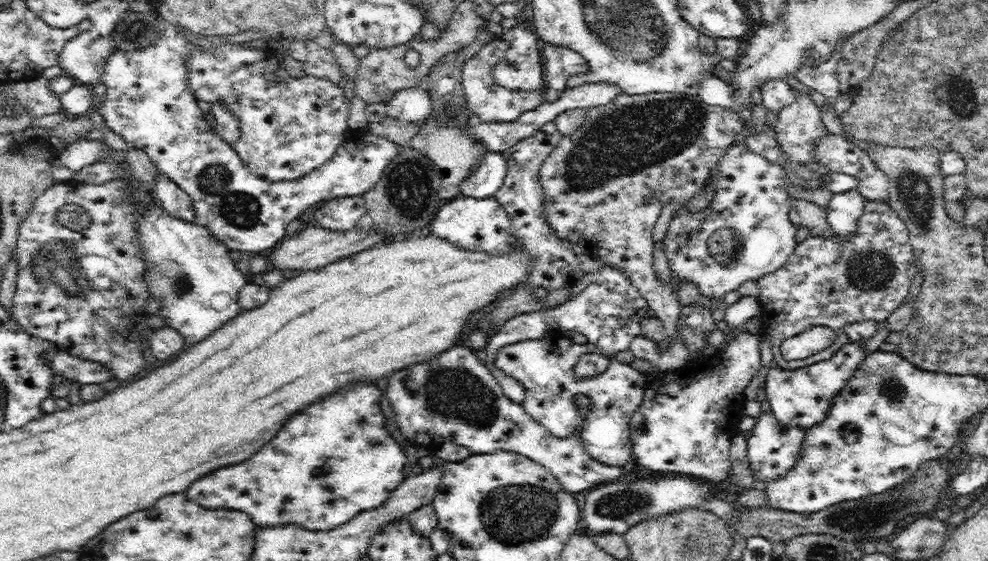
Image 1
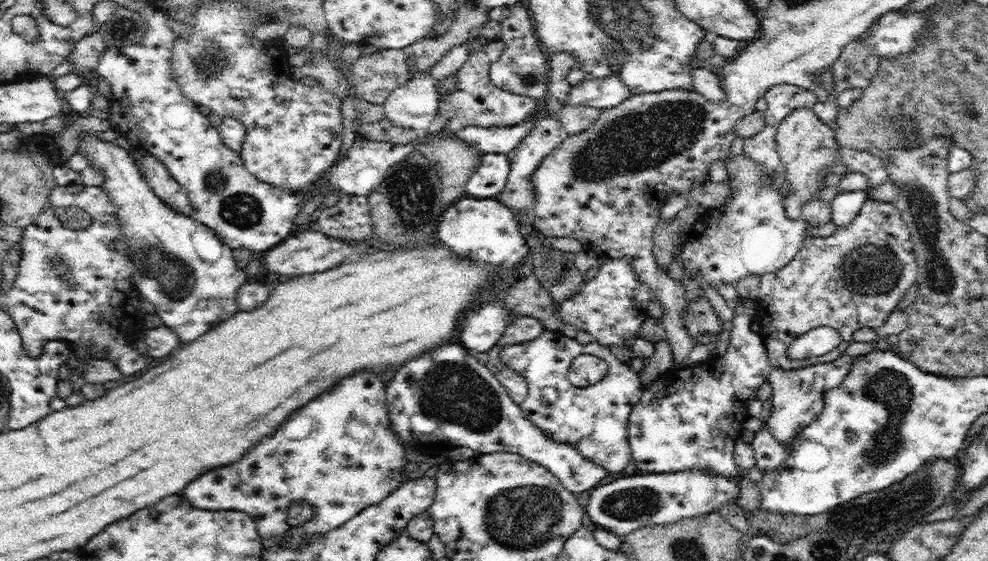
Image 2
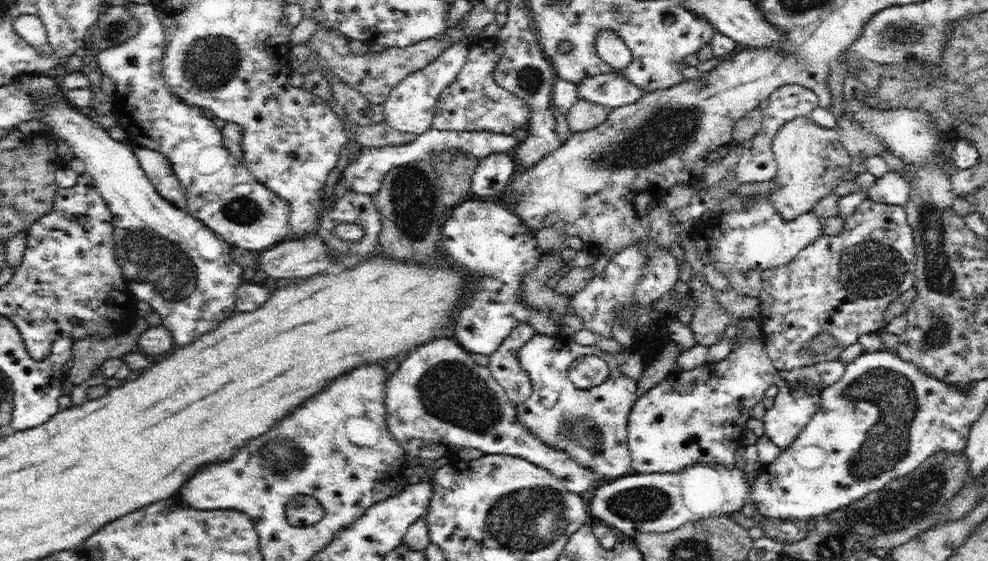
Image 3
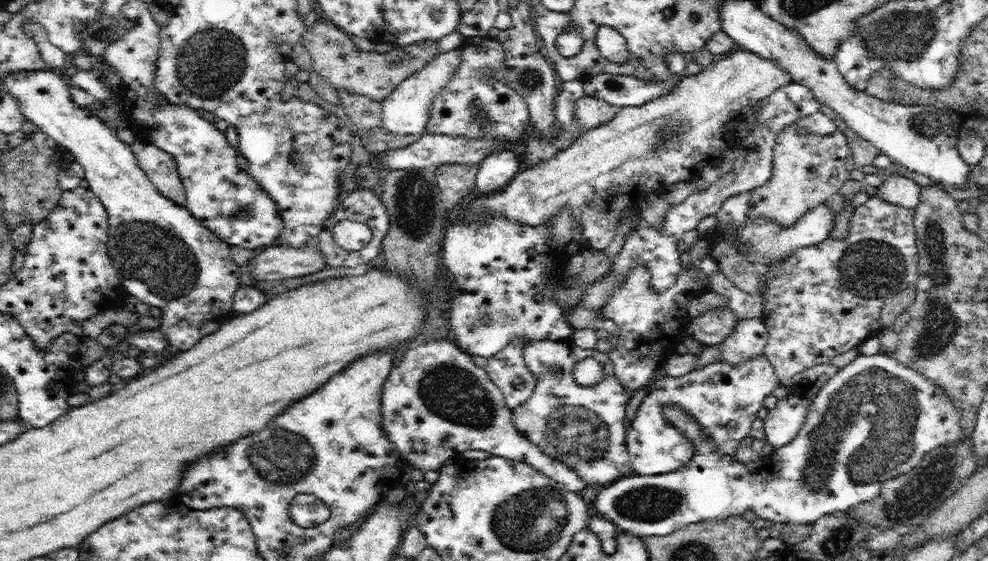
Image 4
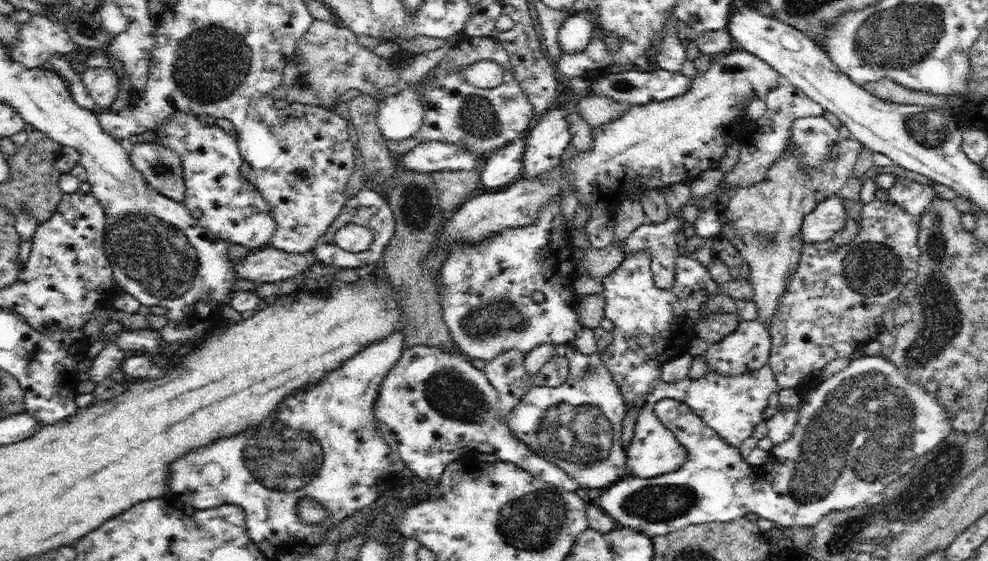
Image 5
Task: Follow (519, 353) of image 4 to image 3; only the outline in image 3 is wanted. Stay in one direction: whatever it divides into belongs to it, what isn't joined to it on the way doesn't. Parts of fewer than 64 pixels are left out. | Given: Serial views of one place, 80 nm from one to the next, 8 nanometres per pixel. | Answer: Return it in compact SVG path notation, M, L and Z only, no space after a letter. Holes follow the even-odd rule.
M527 324L512 328L512 332L504 338L500 348L490 355L487 368L494 380L504 388L510 403L524 403L531 396L533 387L528 374L521 368L516 352L535 335L535 330Z

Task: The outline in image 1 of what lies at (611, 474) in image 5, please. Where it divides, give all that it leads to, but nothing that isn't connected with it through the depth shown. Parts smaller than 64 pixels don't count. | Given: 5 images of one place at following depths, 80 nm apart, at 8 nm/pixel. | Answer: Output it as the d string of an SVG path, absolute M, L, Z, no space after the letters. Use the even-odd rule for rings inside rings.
M548 331L536 340L525 340L498 349L495 366L524 386L525 411L544 426L550 434L560 438L576 435L583 440L586 452L598 462L610 466L624 466L633 459L630 420L642 404L647 390L647 378L628 363L612 358L608 369L597 378L576 380L574 368L582 354L596 352L590 343L577 344L559 331ZM583 395L590 401L587 413L580 413L576 398Z

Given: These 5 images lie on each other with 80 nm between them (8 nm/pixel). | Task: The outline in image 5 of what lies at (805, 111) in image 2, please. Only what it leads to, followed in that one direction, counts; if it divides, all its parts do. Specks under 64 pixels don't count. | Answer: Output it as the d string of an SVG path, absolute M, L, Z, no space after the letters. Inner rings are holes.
M839 138L830 146L831 158L826 163L816 166L814 170L805 170L797 146L788 142L784 155L770 165L760 182L744 188L734 185L719 194L715 209L721 222L720 236L728 238L738 248L742 258L747 260L758 319L767 329L800 262L804 243L799 235L804 217L836 194L853 176L853 168L862 148L865 146L860 141Z

